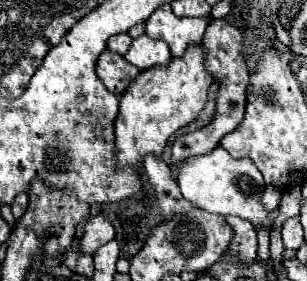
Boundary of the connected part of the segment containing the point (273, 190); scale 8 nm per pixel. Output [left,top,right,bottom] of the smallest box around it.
[262,187,282,209]

